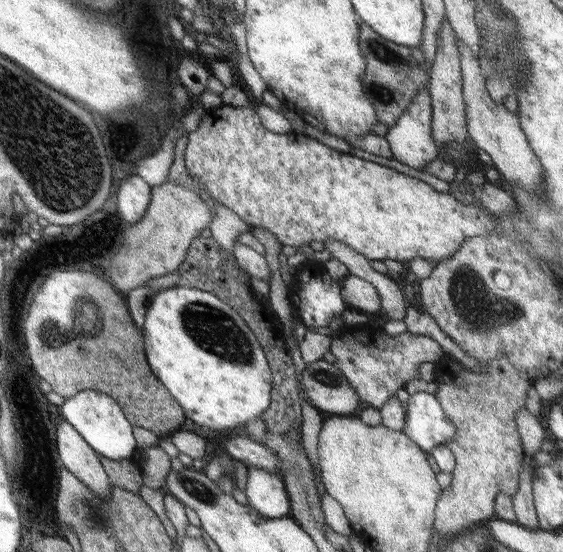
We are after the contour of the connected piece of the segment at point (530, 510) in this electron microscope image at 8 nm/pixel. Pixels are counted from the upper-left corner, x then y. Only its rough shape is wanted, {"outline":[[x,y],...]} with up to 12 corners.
{"outline":[[525,455],[519,490],[512,496],[516,523],[539,529],[531,481],[533,457]]}

